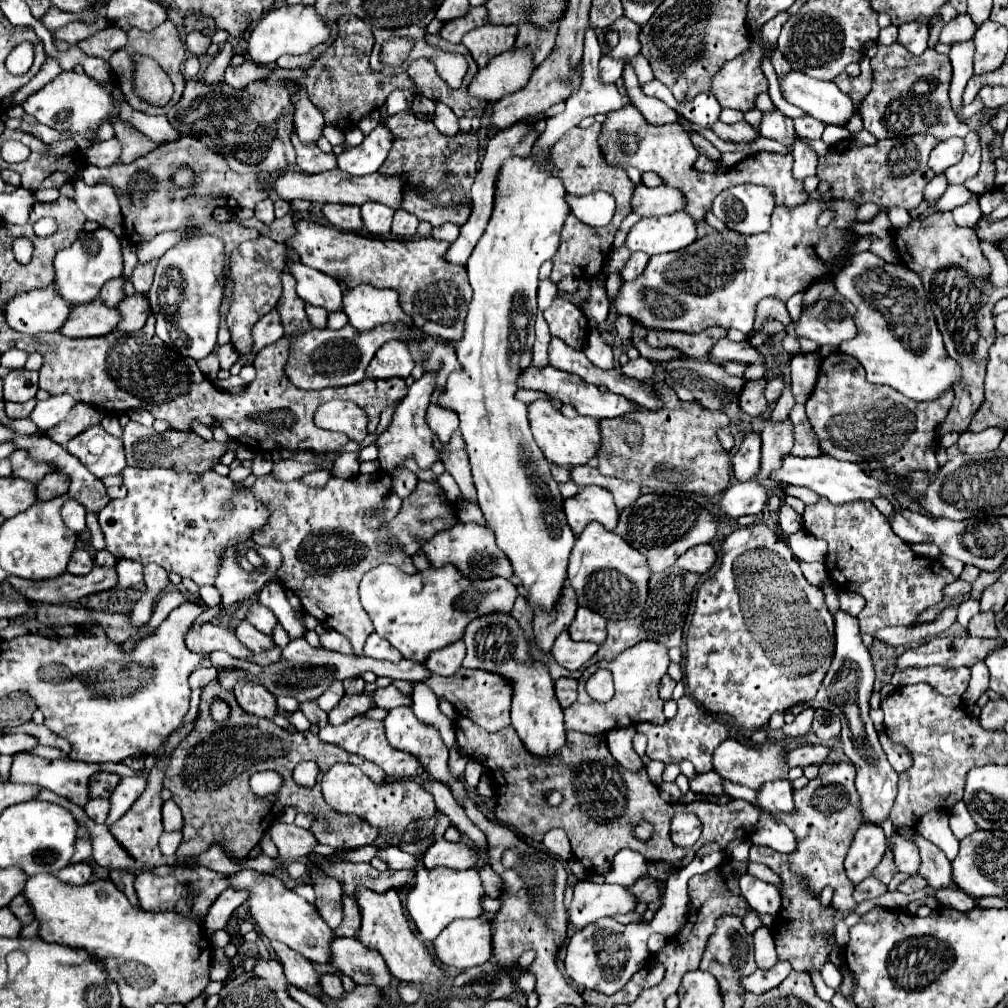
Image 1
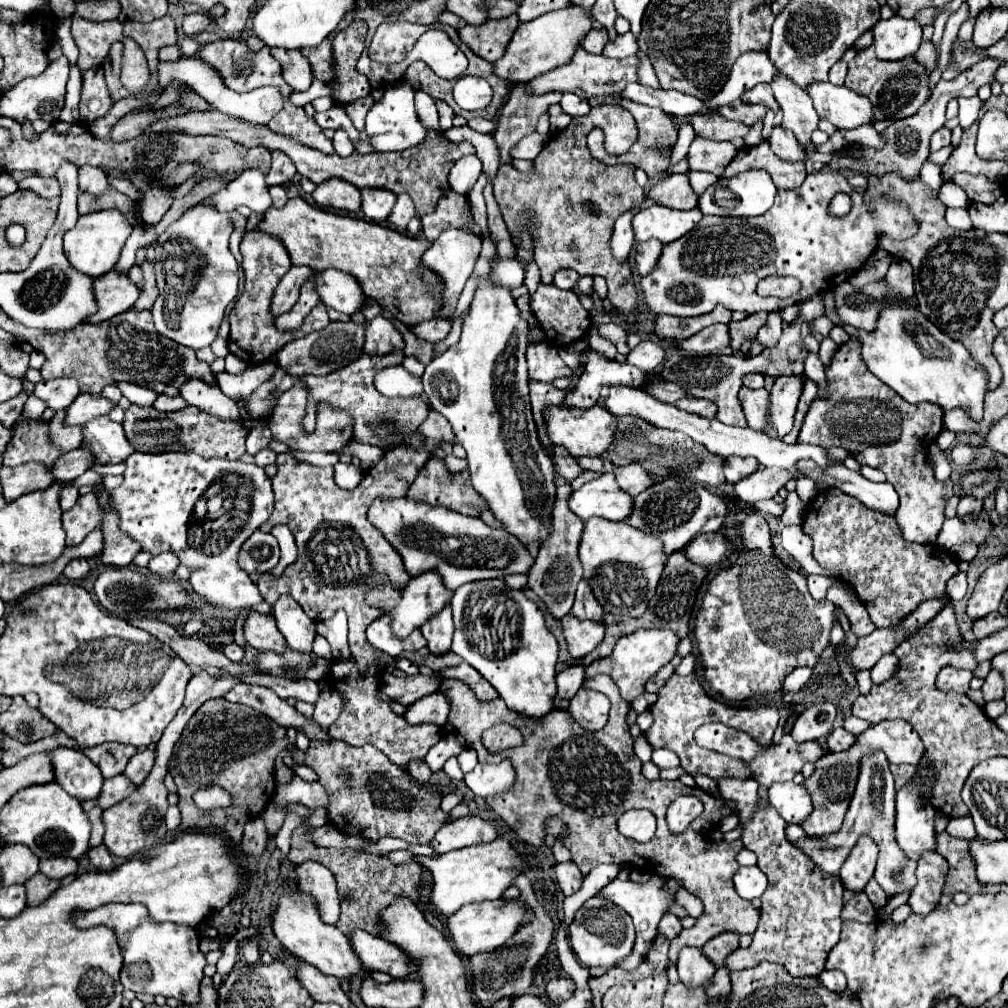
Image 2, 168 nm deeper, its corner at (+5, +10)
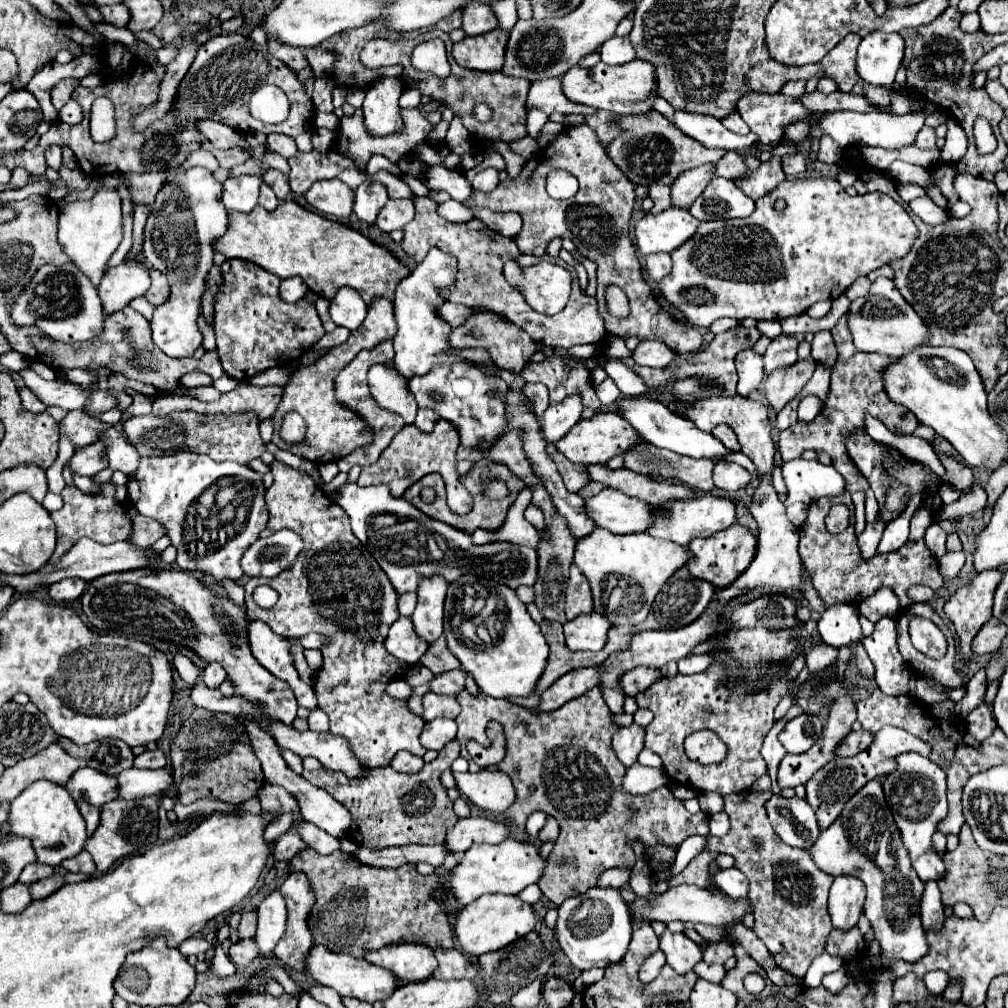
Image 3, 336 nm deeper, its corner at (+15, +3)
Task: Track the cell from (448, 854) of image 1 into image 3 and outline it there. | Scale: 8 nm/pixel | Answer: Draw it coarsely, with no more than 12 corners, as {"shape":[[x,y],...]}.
{"shape":[[459,819],[445,833],[449,853],[507,839],[503,821]]}

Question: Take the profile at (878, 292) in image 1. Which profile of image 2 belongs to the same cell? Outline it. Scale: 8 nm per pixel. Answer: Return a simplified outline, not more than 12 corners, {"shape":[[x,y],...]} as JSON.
{"shape":[[915,304],[847,330],[909,404],[983,418],[987,372]]}

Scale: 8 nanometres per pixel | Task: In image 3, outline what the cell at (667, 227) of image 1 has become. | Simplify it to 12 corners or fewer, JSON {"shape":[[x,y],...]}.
{"shape":[[669,207],[635,225],[643,255],[671,253],[699,219]]}

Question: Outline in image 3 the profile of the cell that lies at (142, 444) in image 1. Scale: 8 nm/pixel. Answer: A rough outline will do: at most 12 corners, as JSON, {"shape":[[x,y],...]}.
{"shape":[[195,411],[125,419],[141,457],[193,451],[213,461],[263,455],[253,415]]}

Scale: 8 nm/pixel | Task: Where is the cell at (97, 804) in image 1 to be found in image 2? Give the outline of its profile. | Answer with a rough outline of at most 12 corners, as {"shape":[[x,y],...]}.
{"shape":[[125,774],[105,780],[97,798],[103,810],[127,798],[139,786]]}

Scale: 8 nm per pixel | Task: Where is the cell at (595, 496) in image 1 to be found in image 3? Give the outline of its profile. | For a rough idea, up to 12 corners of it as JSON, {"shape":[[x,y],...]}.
{"shape":[[609,487],[585,513],[611,533],[639,533],[649,505]]}

